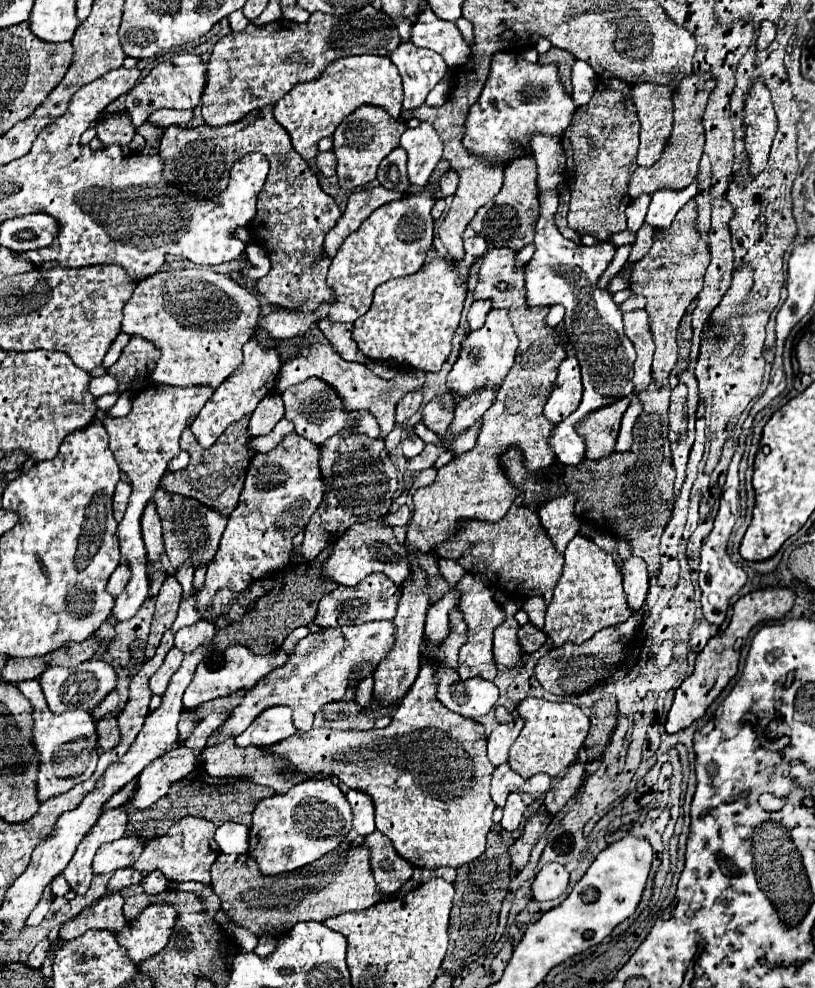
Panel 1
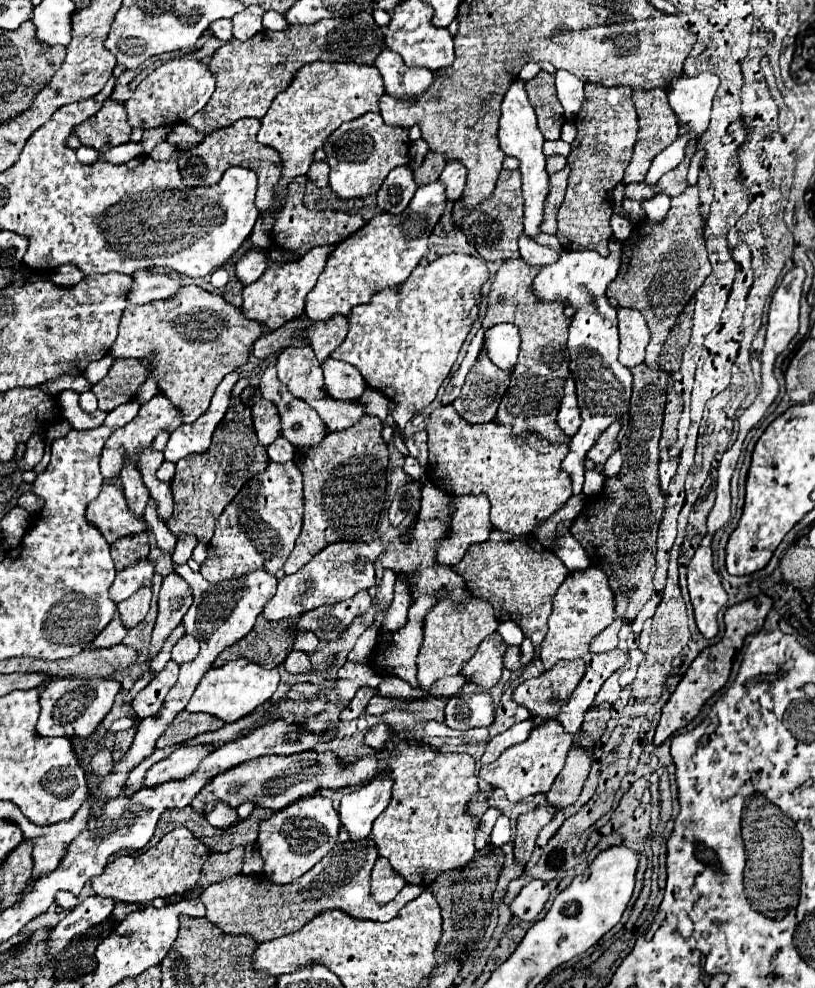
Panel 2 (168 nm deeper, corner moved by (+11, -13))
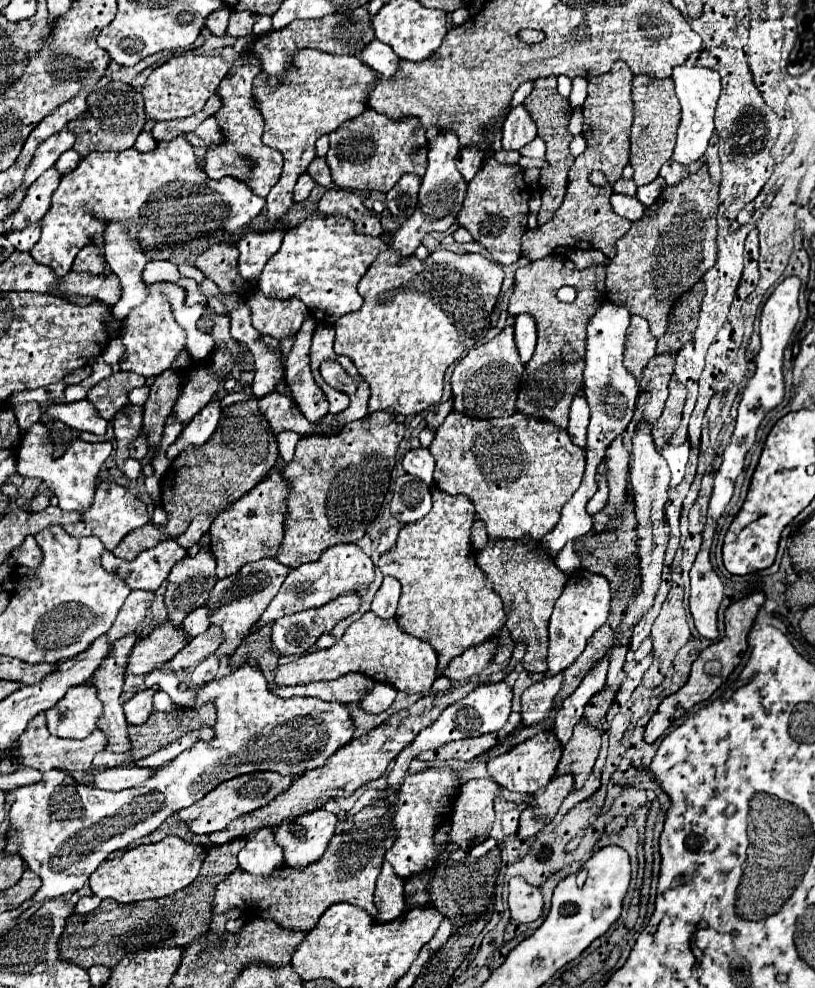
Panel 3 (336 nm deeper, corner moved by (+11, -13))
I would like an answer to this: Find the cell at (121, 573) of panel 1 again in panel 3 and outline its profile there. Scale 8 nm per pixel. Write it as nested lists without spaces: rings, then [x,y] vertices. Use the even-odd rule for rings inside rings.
[[[169,539],[169,541],[159,543],[153,549],[143,551],[133,561],[125,561],[111,553],[105,553],[103,569],[113,571],[119,577],[123,577],[131,589],[157,591],[161,583],[169,577],[173,565],[181,561],[185,555],[187,555],[187,549],[183,549],[177,541]]]

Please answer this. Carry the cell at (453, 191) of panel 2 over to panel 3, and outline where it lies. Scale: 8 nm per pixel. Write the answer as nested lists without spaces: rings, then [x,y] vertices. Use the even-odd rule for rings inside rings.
[[[475,145],[459,151],[459,155],[457,155],[457,169],[465,177],[465,181],[471,181],[471,177],[475,177],[475,173],[479,171],[483,159],[485,159],[483,153],[479,153],[479,149],[475,149]]]

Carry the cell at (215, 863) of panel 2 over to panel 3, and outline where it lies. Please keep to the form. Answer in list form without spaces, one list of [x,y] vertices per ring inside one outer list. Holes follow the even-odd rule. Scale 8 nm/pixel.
[[[235,839],[227,845],[209,849],[201,865],[199,877],[191,885],[173,895],[127,905],[121,905],[115,899],[103,899],[95,911],[85,915],[71,915],[65,925],[67,931],[59,941],[61,957],[83,969],[89,969],[93,965],[115,967],[121,961],[121,957],[127,955],[117,947],[117,943],[123,937],[131,937],[131,933],[139,933],[139,929],[157,929],[157,925],[171,925],[171,937],[163,941],[163,947],[185,947],[193,943],[195,939],[201,937],[201,933],[207,933],[215,899],[215,887],[239,867],[237,853],[243,849],[243,845],[245,839]]]

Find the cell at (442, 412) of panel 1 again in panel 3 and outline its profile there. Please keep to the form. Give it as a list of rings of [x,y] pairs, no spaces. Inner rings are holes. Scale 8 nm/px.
[[[451,411],[445,423],[435,433],[429,449],[437,461],[437,489],[451,495],[465,493],[471,497],[477,509],[477,519],[485,523],[489,543],[495,543],[499,539],[539,541],[557,525],[563,505],[579,489],[585,471],[585,451],[573,445],[567,429],[555,429],[551,421],[527,417],[523,413],[513,413],[511,417],[503,419],[471,419],[463,413]]]

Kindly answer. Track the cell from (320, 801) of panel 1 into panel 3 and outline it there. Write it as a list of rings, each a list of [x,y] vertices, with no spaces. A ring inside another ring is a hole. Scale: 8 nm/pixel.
[[[325,809],[301,815],[293,821],[283,821],[275,829],[275,841],[285,851],[285,863],[293,869],[315,863],[325,853],[335,825],[337,817]]]

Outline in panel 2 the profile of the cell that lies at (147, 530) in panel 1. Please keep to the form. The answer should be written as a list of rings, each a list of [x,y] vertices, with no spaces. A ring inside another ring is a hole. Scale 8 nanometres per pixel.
[[[127,461],[121,469],[121,483],[123,483],[125,499],[127,499],[131,513],[137,513],[137,517],[143,517],[145,507],[149,503],[149,491],[141,481],[139,469],[131,461]]]

